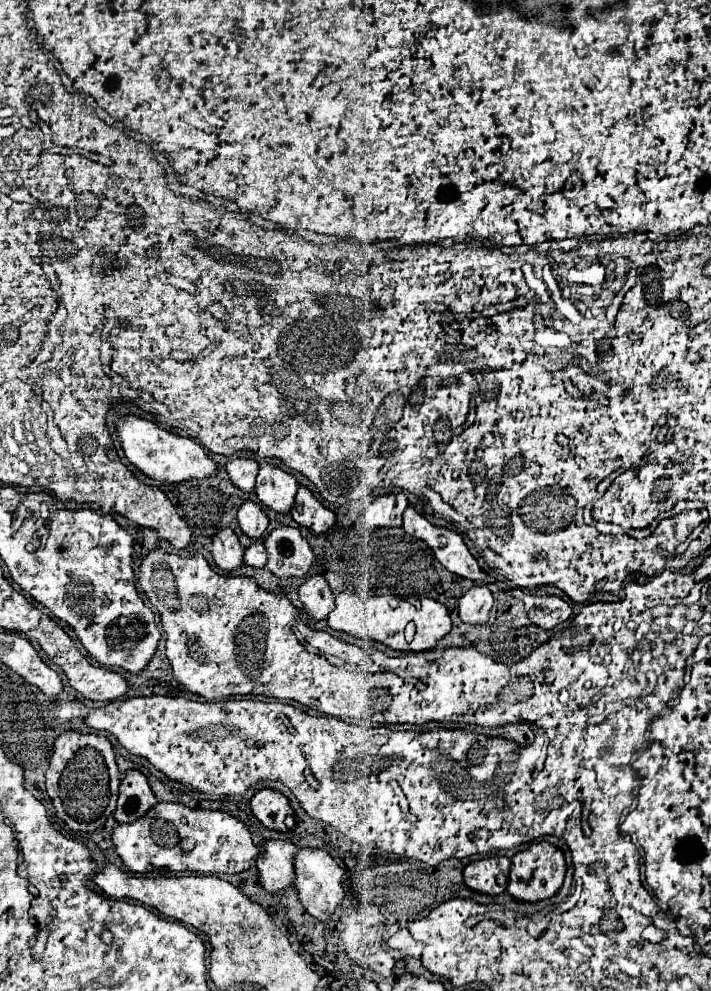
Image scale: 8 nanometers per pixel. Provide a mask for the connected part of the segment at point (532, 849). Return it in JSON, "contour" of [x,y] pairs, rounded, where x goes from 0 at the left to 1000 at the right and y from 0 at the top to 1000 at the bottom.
{"contour":[[[772,850],[747,852],[741,858],[727,860],[719,868],[719,880],[716,880],[716,894],[713,902],[730,910],[758,910],[767,906],[775,906],[783,902],[783,898],[792,892],[795,886],[795,866],[786,856],[781,856]]]}

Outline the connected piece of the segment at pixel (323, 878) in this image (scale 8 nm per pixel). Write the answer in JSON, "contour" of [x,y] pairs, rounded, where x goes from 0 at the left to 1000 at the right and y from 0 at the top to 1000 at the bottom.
{"contour":[[[429,856],[418,862],[415,866],[415,896],[421,900],[421,908],[423,912],[429,914],[429,918],[451,928],[451,930],[463,930],[466,922],[471,918],[480,916],[482,912],[482,906],[485,906],[485,898],[480,894],[480,884],[482,884],[482,878],[474,874],[474,870],[454,858],[437,858],[437,856]]]}

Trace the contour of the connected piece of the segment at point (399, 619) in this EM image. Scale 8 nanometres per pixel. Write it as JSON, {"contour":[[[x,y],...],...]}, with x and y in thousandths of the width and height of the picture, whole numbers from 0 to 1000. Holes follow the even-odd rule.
{"contour":[[[482,597],[482,599],[474,599],[471,609],[474,609],[471,616],[460,624],[460,630],[468,636],[494,640],[513,648],[527,646],[527,648],[536,648],[536,650],[553,654],[553,656],[567,656],[567,658],[609,656],[615,652],[615,648],[623,646],[634,636],[634,626],[632,626],[629,614],[606,603],[575,605],[575,603],[558,603],[558,601],[541,599],[541,601],[525,601],[525,603],[508,605],[499,599]],[[572,628],[584,628],[584,632],[586,632],[586,640],[578,650],[572,650],[567,644],[567,636],[570,636]]]}

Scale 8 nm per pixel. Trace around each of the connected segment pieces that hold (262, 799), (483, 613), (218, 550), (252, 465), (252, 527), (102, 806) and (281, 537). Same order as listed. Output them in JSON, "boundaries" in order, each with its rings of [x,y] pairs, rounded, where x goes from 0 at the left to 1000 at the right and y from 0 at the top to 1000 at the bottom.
{"boundaries":[[[[364,797],[353,807],[353,817],[359,825],[378,838],[401,840],[401,825],[412,821],[406,807],[387,797]]],[[[665,591],[646,603],[646,624],[654,630],[682,630],[688,616],[693,614],[693,601],[682,591]]],[[[308,535],[308,539],[300,543],[300,565],[316,577],[328,577],[342,569],[342,557],[345,553],[336,549],[328,535]]],[[[328,462],[319,470],[316,470],[319,478],[322,478],[322,484],[345,494],[345,496],[356,496],[359,492],[359,482],[361,482],[361,474],[364,474],[364,468],[353,462]]],[[[345,507],[339,513],[336,513],[336,531],[339,535],[353,543],[353,545],[364,545],[376,531],[378,531],[378,523],[373,521],[373,517],[367,515],[367,511],[361,511],[359,507]]],[[[91,739],[77,747],[72,771],[66,777],[66,801],[75,807],[75,813],[80,817],[80,823],[103,838],[103,840],[134,840],[148,834],[150,825],[162,819],[165,801],[167,801],[170,781],[162,771],[159,753],[148,743],[139,741],[108,741],[108,739]]],[[[387,533],[373,545],[373,553],[378,559],[373,573],[390,583],[426,583],[440,569],[440,557],[418,533]]]]}

